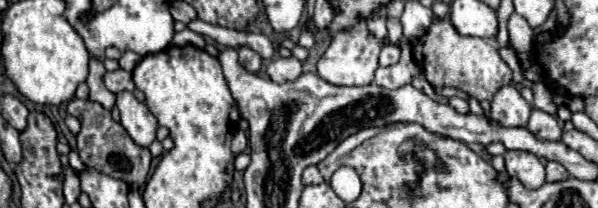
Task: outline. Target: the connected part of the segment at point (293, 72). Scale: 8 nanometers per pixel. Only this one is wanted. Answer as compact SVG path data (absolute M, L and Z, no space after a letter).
M278 57L278 59L270 61L266 73L272 81L286 83L286 81L292 81L292 79L300 77L302 63L296 57Z

